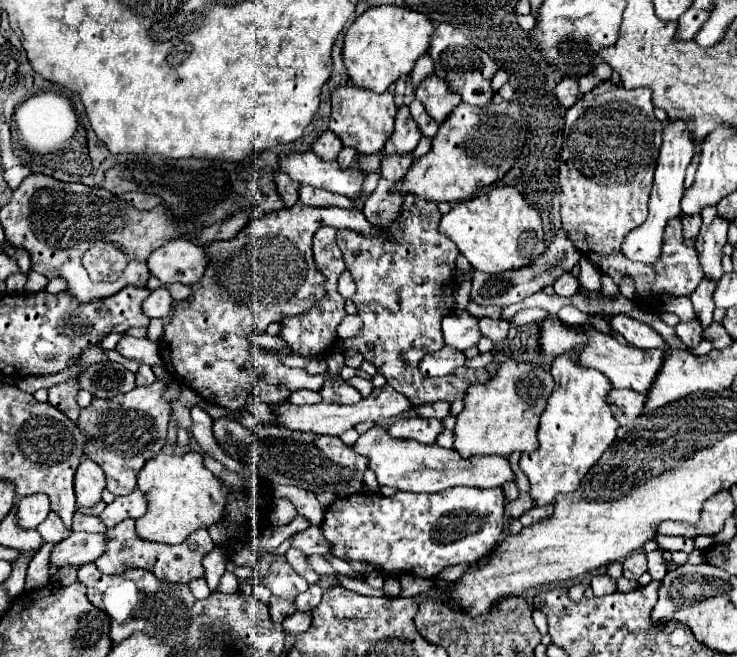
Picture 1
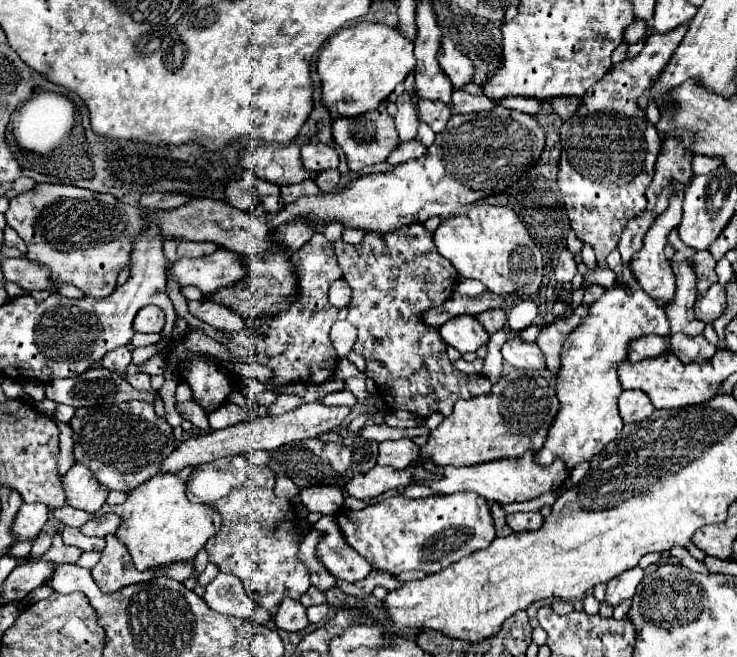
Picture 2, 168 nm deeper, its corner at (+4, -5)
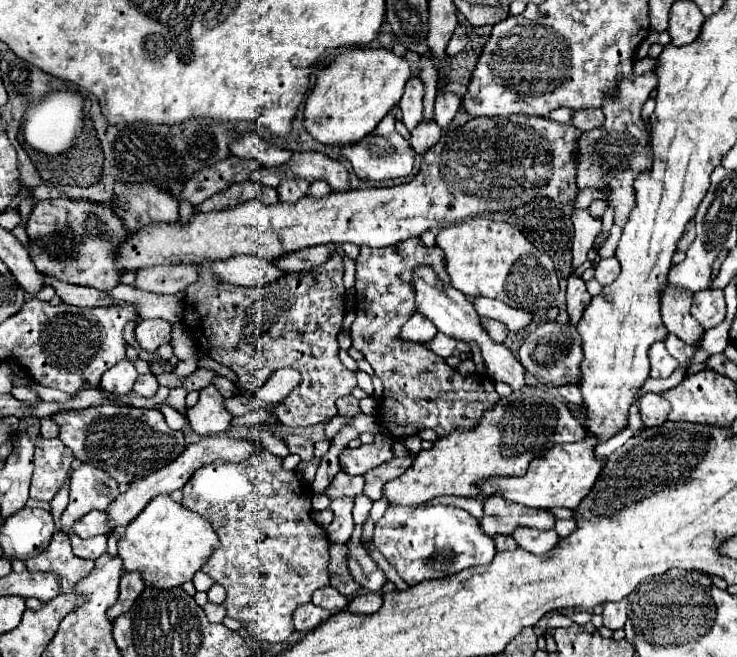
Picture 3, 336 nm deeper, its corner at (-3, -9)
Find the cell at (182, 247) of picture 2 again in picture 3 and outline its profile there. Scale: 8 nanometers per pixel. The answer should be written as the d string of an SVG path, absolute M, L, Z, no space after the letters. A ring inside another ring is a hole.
M197 264L151 266L137 272L135 288L153 294L177 294L197 278Z

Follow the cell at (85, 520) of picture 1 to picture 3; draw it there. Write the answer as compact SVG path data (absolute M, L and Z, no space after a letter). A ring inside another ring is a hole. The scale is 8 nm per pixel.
M71 534L71 546L73 546L75 556L97 560L101 554L107 552L107 536L95 536L95 538L83 540L83 538Z

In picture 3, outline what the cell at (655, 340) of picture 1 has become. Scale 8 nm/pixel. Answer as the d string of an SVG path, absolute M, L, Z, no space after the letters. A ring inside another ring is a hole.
M655 342L649 350L651 360L651 378L669 378L673 370L679 366L677 360L665 350L663 342Z

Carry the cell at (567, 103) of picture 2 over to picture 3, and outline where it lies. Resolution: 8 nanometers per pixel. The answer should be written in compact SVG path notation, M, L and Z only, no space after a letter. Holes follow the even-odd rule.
M579 110L579 112L575 112L575 118L571 118L571 122L583 132L599 128L603 124L603 120L605 120L605 116L601 110Z

